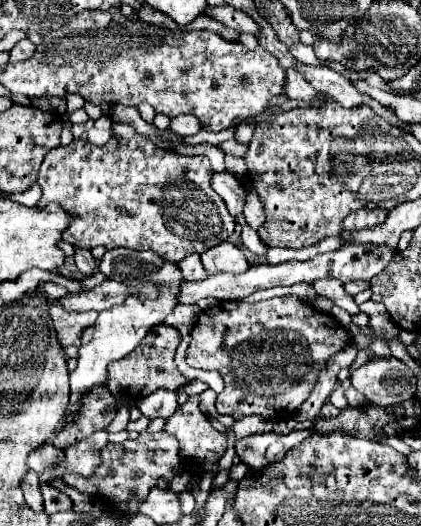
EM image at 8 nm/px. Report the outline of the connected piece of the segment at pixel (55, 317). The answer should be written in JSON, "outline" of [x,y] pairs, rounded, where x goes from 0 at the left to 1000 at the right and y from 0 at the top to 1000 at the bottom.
{"outline":[[[133,578],[119,582],[119,605],[143,658],[185,658],[195,627],[223,616],[233,593],[162,593]]]}

